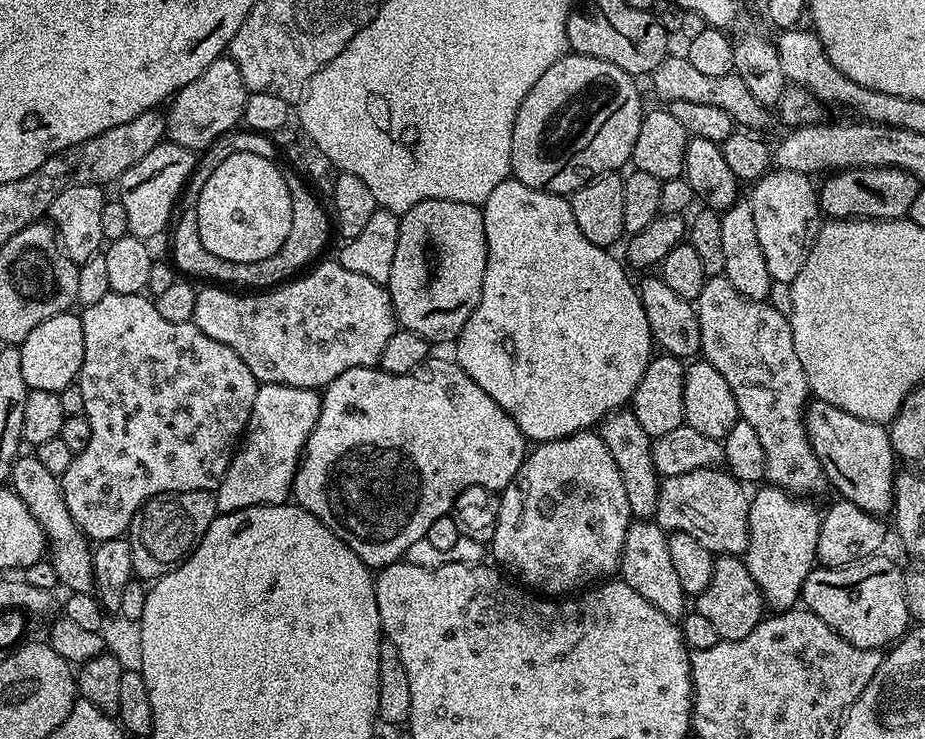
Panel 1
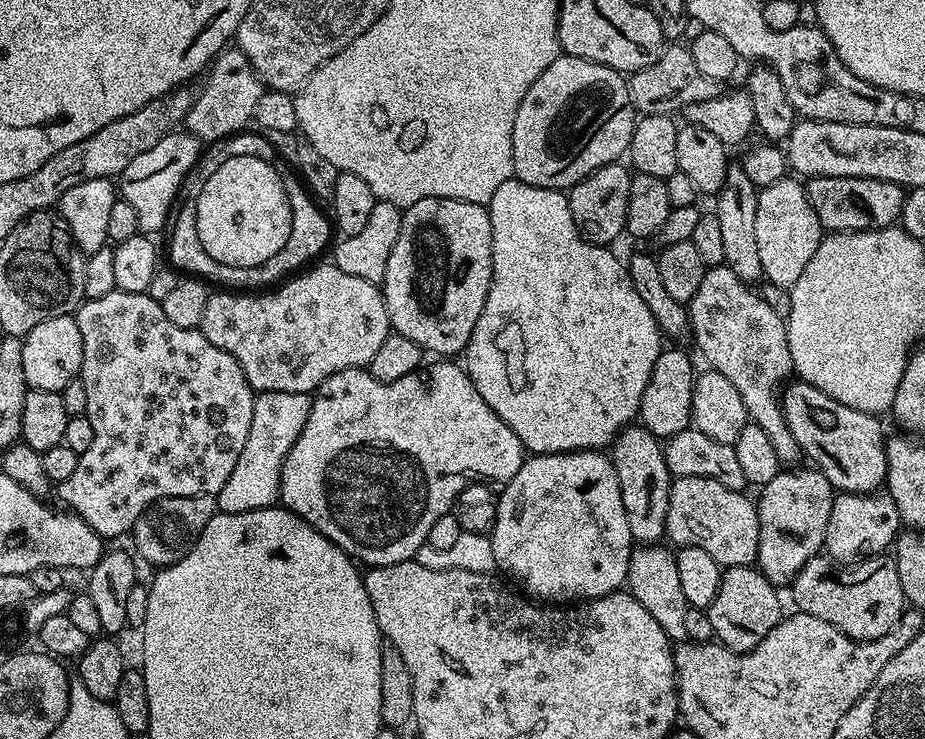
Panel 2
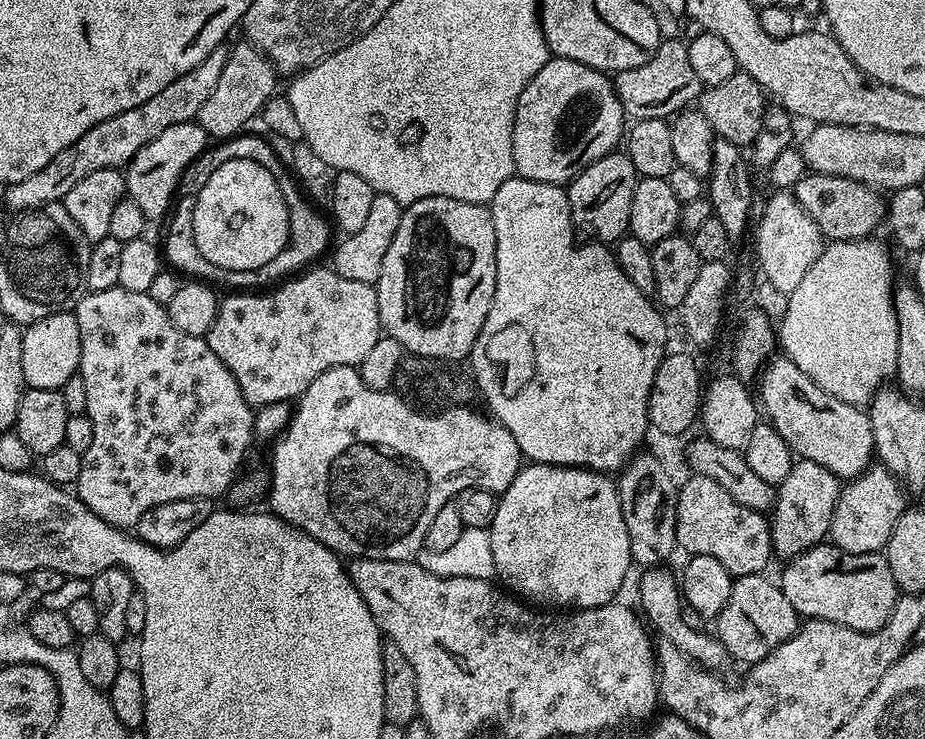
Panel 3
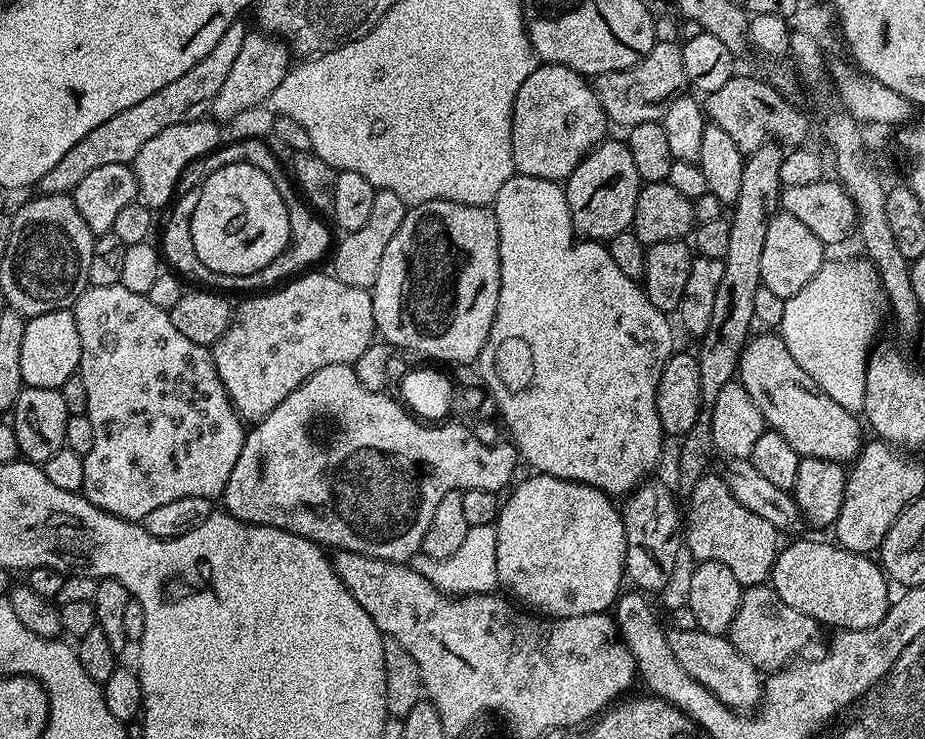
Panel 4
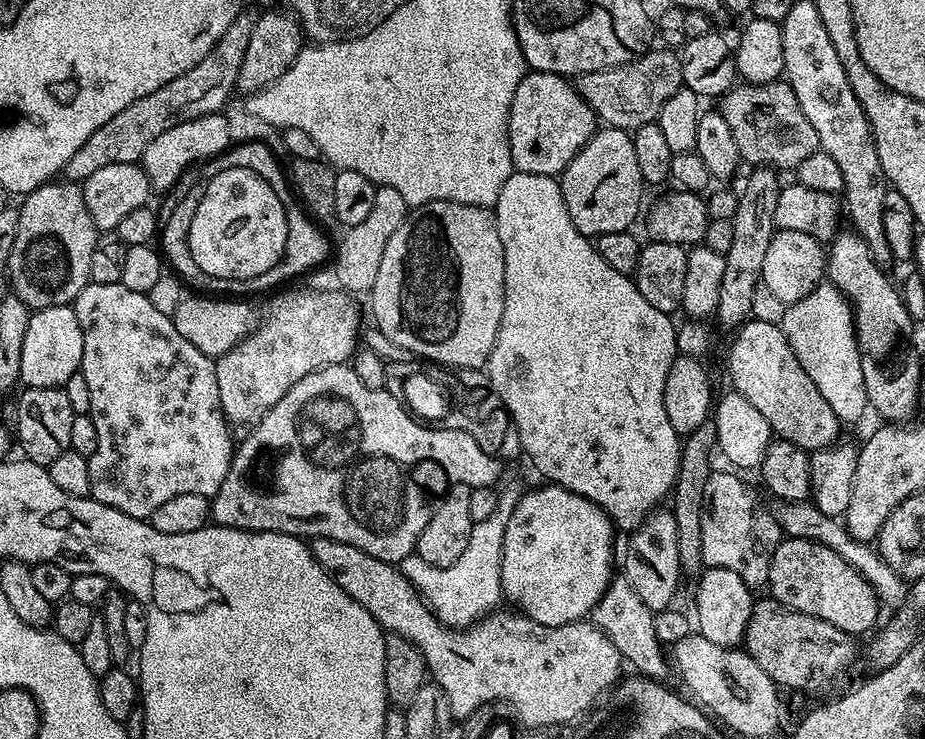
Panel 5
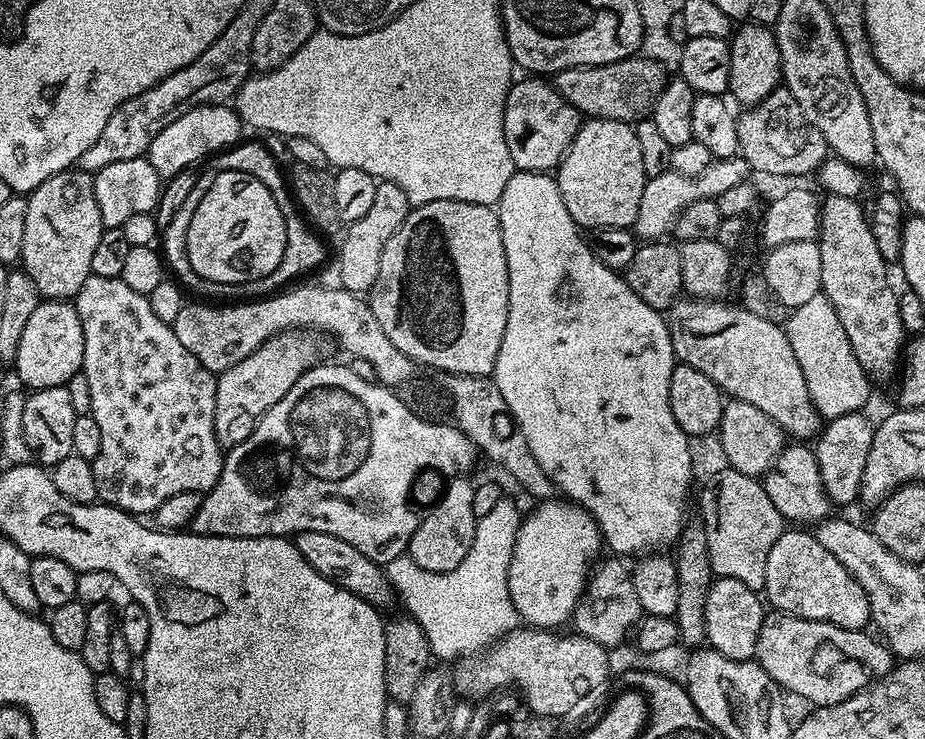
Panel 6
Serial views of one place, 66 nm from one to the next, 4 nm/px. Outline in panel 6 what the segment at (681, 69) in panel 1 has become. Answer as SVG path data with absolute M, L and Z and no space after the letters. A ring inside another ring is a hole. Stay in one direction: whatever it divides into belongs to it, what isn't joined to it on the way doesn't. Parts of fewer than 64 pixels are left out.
M645 58L619 60L602 66L578 66L555 73L556 93L574 105L585 117L598 120L617 120L635 125L649 119L652 107L670 79L669 69L658 61Z

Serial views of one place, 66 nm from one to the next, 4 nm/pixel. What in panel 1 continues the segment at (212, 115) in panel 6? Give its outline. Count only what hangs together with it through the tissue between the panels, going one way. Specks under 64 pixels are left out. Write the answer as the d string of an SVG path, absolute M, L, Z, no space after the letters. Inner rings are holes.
M162 142L154 146L154 150L150 150L150 154L142 158L142 162L134 162L134 166L130 166L130 170L126 170L126 174L120 176L118 199L122 206L126 206L126 222L131 235L140 240L151 241L152 236L163 234L164 227L166 232L173 223L174 213L177 211L176 200L178 204L184 185L188 183L193 170L196 169L197 159L197 153L188 148L171 142Z

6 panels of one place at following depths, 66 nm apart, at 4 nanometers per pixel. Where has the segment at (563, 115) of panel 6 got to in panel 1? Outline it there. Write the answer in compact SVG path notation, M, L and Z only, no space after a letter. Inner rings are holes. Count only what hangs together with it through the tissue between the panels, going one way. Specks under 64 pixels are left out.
M566 54L554 62L542 78L534 82L530 94L522 98L522 106L518 106L518 118L514 118L511 175L534 190L567 197L607 172L619 173L620 167L632 159L640 129L642 107L636 84L630 74L598 58Z

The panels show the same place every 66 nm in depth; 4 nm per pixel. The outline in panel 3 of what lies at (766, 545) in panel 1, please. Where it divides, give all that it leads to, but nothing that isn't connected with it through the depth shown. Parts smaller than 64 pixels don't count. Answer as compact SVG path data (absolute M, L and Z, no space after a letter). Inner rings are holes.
M797 459L790 474L774 492L774 503L770 509L772 529L772 551L777 557L791 558L821 543L828 536L828 527L834 514L834 506L840 497L842 481L826 466L818 462Z

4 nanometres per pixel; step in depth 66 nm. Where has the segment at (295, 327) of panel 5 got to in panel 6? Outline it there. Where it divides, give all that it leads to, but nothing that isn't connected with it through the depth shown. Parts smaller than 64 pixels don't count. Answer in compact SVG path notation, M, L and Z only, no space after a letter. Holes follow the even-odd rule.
M296 330L272 336L262 346L258 346L254 354L242 358L242 362L216 376L214 430L221 449L233 448L235 444L250 438L256 423L268 413L270 406L282 402L290 386L294 386L294 382L298 382L302 374L321 363L320 344L315 338L317 339L315 335L301 334Z

